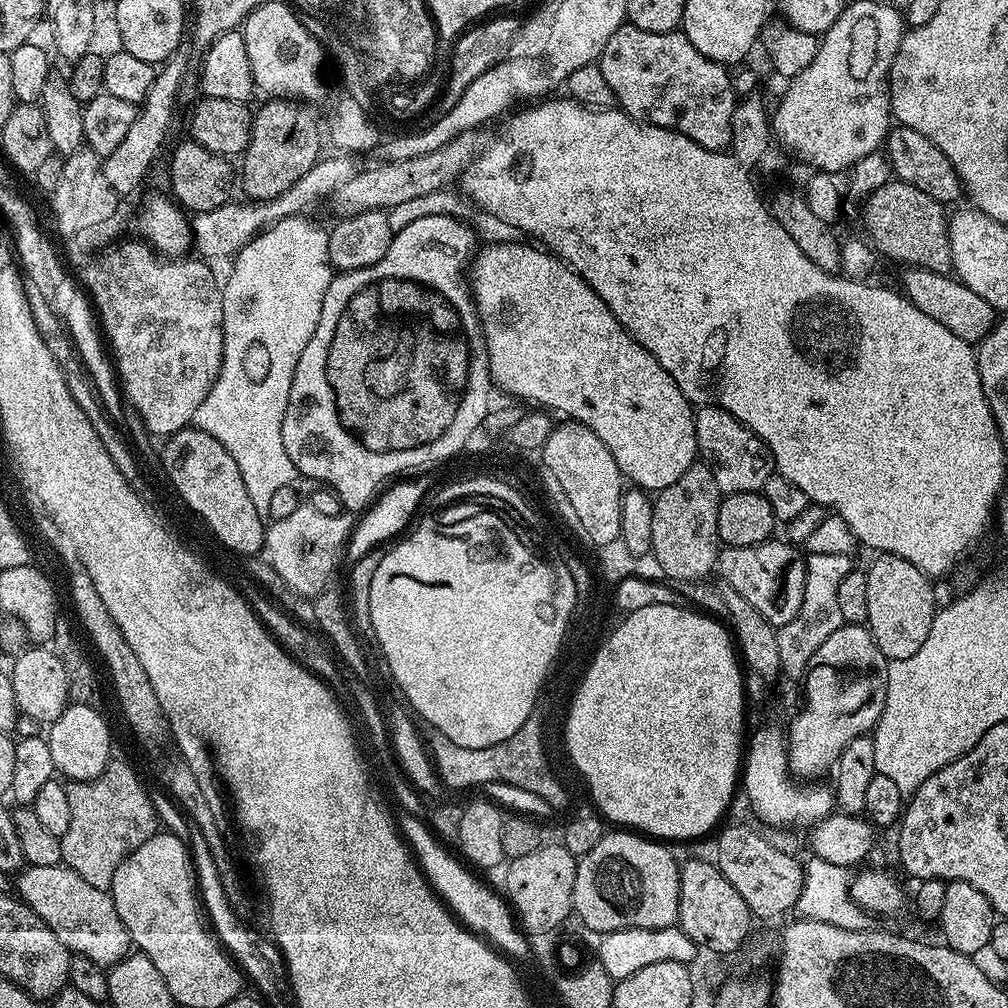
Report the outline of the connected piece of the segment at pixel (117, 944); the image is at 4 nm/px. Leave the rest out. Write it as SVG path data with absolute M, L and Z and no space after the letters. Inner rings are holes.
M62 862L54 866L30 864L21 868L14 876L14 892L27 908L46 922L58 942L75 955L90 958L90 962L98 962L107 970L133 951L126 922L118 918L118 906L114 906L111 895L105 889L90 886L90 882L78 878L78 874Z

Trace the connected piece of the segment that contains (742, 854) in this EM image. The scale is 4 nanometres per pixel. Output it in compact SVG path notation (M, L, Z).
M732 824L729 828L719 829L720 837L716 840L716 857L714 863L720 869L720 873L738 890L742 902L752 912L757 921L772 920L775 916L784 916L787 912L791 913L796 907L798 898L804 889L804 864L796 861L788 852L783 852L780 848L768 844L764 836L759 836L752 828L747 828L744 824Z

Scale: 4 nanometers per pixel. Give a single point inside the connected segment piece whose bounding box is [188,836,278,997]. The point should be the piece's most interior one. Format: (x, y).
(227, 925)

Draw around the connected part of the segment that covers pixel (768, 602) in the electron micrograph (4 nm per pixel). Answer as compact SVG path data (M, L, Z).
M779 538L768 540L764 544L755 544L745 548L721 547L718 561L718 572L721 572L723 583L734 586L762 618L766 618L773 626L790 622L802 606L804 576L792 569L797 550L791 543Z

